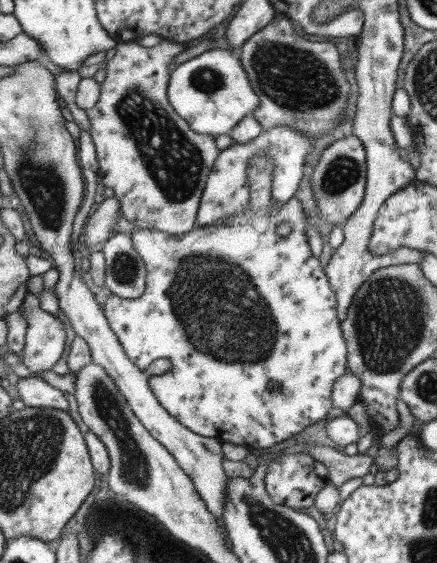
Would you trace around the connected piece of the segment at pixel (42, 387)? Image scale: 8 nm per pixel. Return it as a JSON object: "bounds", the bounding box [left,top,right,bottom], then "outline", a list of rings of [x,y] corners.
{"bounds":[17,375,68,411],"outline":[[[38,375],[17,380],[17,395],[27,407],[50,407],[68,411],[63,392],[47,384]]]}

